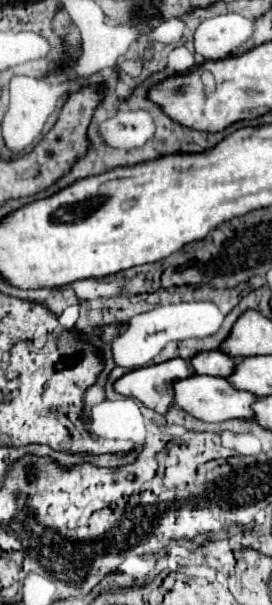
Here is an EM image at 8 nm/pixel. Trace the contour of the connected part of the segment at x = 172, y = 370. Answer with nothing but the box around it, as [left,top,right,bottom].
[115,357,195,415]

